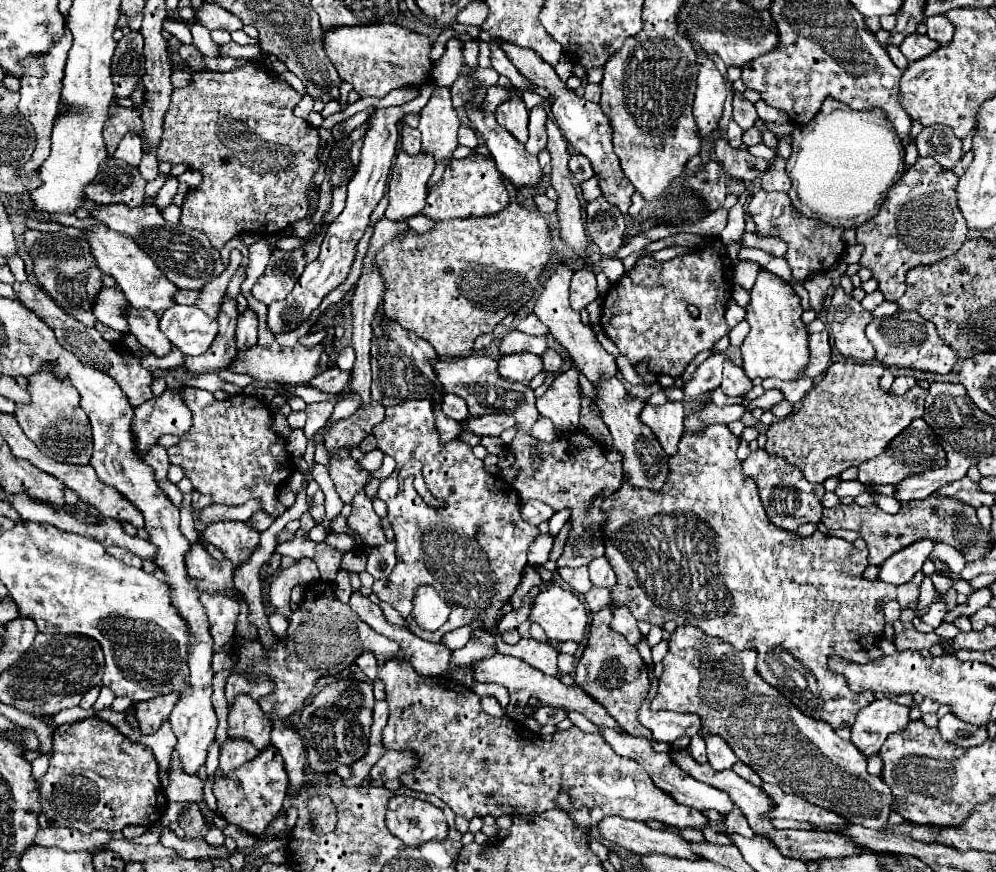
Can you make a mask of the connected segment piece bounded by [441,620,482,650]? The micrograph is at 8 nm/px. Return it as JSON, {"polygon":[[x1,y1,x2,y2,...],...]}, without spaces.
{"polygon":[[474,621,471,625,465,626,465,628,459,628,459,630,453,630,449,632,447,636,443,636,443,644,449,648,449,650,457,650,457,648,463,648,469,638,471,638,471,632,477,628,481,628,482,623,480,621]]}

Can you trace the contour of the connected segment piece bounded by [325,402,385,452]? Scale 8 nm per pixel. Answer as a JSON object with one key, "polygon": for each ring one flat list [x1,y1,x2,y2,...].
{"polygon":[[369,402,365,408,359,408,353,416,333,422,325,432,325,448,329,452,339,452,341,448,351,450,359,446,363,438,369,436,371,428,379,424,385,416,385,408,377,402]]}

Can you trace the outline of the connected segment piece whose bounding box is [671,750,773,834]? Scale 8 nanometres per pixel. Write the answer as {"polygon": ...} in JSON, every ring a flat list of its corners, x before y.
{"polygon":[[683,750,683,752,677,752,671,756,673,762,685,770,691,778,699,780,699,782,705,782,713,788,721,788,725,792,729,792,729,796,733,798,733,802,737,806,741,806,751,830,755,834,765,834,765,832,771,832,773,826,771,826,771,820,769,818,761,818,767,808,769,808,769,800,765,800,765,792,761,792,761,788,753,786,751,782,739,778,733,770,729,772,713,772,713,768,709,764,697,764,689,750]]}

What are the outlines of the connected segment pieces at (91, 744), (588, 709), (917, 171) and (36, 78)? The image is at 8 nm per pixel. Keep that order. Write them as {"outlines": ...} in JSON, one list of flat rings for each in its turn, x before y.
{"outlines":[[[99,718,61,724,53,732,49,770,37,780,41,796,39,826,69,826,79,832,119,832,129,824,153,824,165,814,159,766,149,746,131,742,115,726]],[[495,654,495,656,489,656,489,658,473,662,471,670,473,670,473,678,477,682,495,682,495,684,505,686,509,690,509,694,511,694,511,704,515,704,515,706,525,706,527,700,531,696,535,696,541,704,549,704,549,706,555,706,555,708,581,712,585,718,589,718,597,726,601,724,601,726,607,726,607,728,617,728,617,724,613,724,613,718,605,712,605,708,601,708,601,704,597,704,591,696,585,696,585,692,581,692,581,688,565,686,555,676,547,676,547,674,535,670,533,666,525,664,519,658]],[[919,158,893,188,873,220,857,228,857,242,865,246,861,266,873,270,885,300,897,300,905,292,905,274,919,264,933,264,955,254,967,234,965,218,957,208,957,176,941,168,937,160]],[[65,28,65,34,51,46,49,52,45,54,37,54,37,56,27,56,23,60,23,68,25,74,19,78,21,82,21,100,19,100,19,110,21,114,33,124,35,132,37,132,37,148,33,152,33,158,29,160,29,164,25,164,25,168,21,168,21,174,29,174,29,172,37,172,39,164,49,156,51,144,49,144,49,136,51,136,51,128,57,116,57,102,61,96,61,80,63,80,63,68,65,68,65,60,71,48,71,32]]]}

